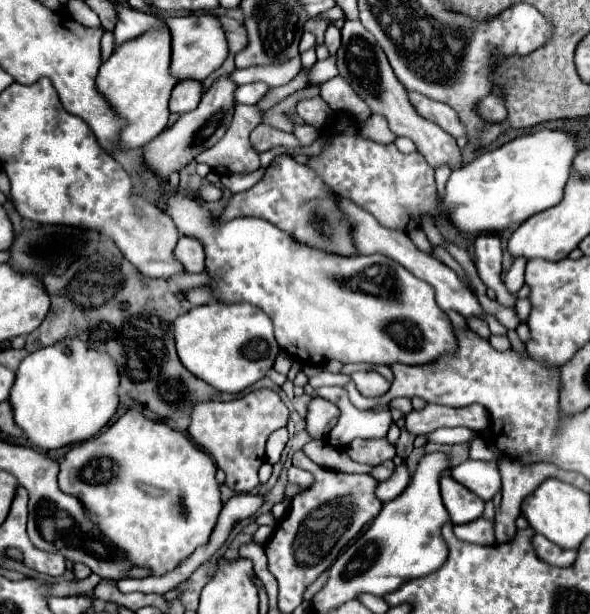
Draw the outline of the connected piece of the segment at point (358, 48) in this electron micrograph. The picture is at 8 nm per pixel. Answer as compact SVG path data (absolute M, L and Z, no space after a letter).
M347 20L341 34L343 34L343 44L337 52L339 74L369 104L371 112L381 114L381 116L385 114L385 118L389 120L389 128L397 136L411 138L417 146L417 150L427 158L429 166L433 166L433 168L449 166L451 170L459 170L463 166L463 162L461 162L461 150L455 144L455 138L451 134L447 134L441 126L427 122L425 118L421 118L415 112L415 108L407 100L407 90L401 86L397 76L393 74L393 70L385 58L385 52L381 50L381 46L373 38L373 34L369 34L369 30L365 30L365 26L359 20Z

